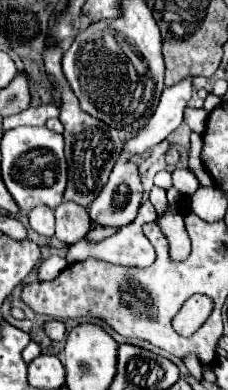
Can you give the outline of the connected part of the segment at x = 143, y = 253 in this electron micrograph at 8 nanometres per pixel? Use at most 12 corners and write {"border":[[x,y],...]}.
{"border":[[147,200],[129,225],[93,243],[69,247],[67,261],[87,257],[145,269],[155,249],[142,226],[157,219]]}

